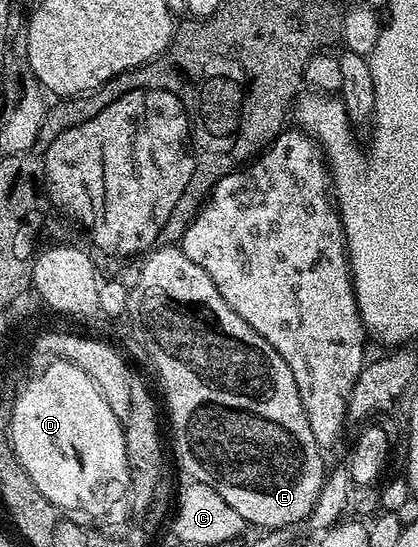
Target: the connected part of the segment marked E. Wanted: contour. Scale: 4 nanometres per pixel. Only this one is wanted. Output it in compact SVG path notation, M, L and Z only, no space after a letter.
M167 247L164 249L155 249L143 260L143 274L140 277L140 283L136 287L128 290L130 298L126 304L126 313L130 321L134 324L134 329L138 332L138 337L142 340L142 345L146 348L146 353L150 356L150 361L154 364L154 369L158 372L158 381L162 384L162 393L166 396L166 405L164 401L164 409L170 412L170 429L174 432L174 453L178 456L178 465L187 473L187 478L204 483L208 487L212 487L212 491L216 491L216 495L220 495L220 499L224 499L224 503L228 503L228 507L232 507L232 511L236 511L236 515L242 517L243 522L254 525L266 525L262 527L286 527L282 525L298 525L307 520L310 512L316 507L318 496L322 494L322 485L326 482L328 476L328 464L324 458L324 450L318 446L316 439L312 436L312 427L308 427L308 415L304 415L304 403L300 399L300 391L296 387L296 379L292 379L292 371L288 367L288 363L284 363L284 359L280 359L280 355L272 347L272 343L268 343L268 339L264 339L260 335L256 335L256 331L252 331L252 327L248 327L248 323L244 323L244 319L240 319L240 315L236 315L236 311L232 311L232 307L228 307L228 303L224 303L224 299L220 295L220 291L216 291L216 283L212 283L212 279L208 279L208 271L204 271L204 267L196 267L196 263L192 263L192 259L188 259L188 255L184 255L181 248Z

